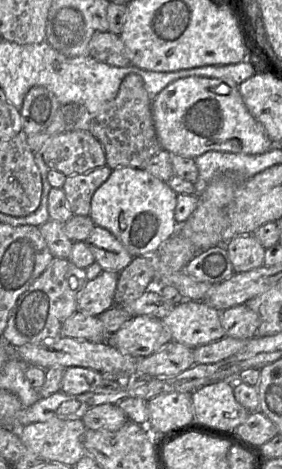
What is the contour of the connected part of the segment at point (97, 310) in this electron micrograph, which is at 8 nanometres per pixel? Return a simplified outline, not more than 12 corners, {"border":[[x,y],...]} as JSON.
{"border":[[118,276],[88,280],[78,311],[98,317],[114,305]]}

